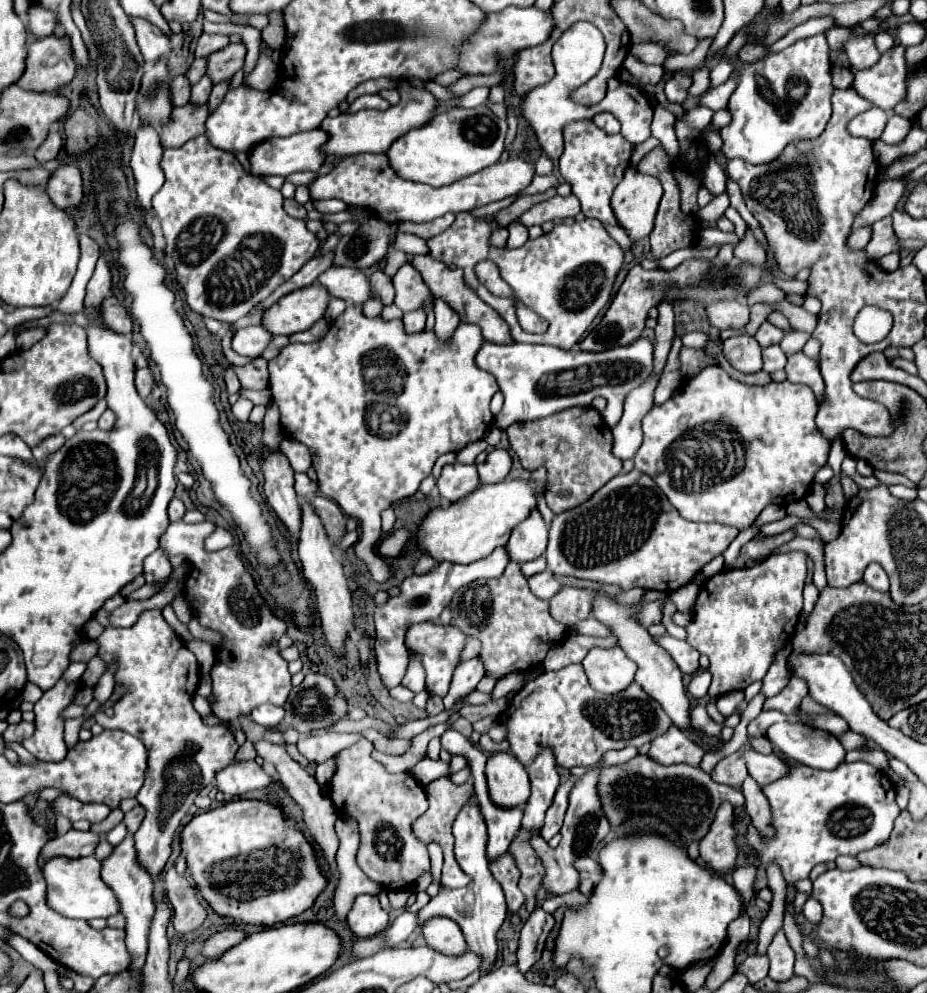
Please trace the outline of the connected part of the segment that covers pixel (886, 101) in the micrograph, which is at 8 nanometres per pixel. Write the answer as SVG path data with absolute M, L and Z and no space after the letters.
M894 45L890 51L886 51L880 61L864 71L852 71L854 73L854 89L864 95L868 101L872 101L876 107L884 111L892 111L898 103L906 101L906 59L904 59L906 47Z

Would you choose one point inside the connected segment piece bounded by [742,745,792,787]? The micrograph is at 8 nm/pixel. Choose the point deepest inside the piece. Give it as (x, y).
(764, 768)

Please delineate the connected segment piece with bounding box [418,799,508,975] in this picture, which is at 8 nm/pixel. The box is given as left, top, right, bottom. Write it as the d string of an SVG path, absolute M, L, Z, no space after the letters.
M472 799L472 803L464 805L464 809L458 813L454 827L454 855L458 865L462 867L462 871L470 877L470 883L462 889L442 889L436 897L430 899L430 903L418 913L418 925L422 927L428 919L432 917L448 917L454 919L468 943L468 949L474 951L478 957L482 957L482 965L480 965L480 973L490 973L494 969L496 963L496 955L498 955L498 943L496 943L496 933L502 927L504 919L506 919L506 901L504 901L504 893L500 883L494 879L494 875L488 869L488 857L486 857L486 823L482 819L480 807L476 803L476 799Z

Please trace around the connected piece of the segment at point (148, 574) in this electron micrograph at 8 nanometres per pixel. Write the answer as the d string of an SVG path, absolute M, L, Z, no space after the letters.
M156 549L152 555L146 557L144 561L144 577L146 581L162 581L170 575L172 565L170 565L170 557L168 553L164 553L164 549Z

